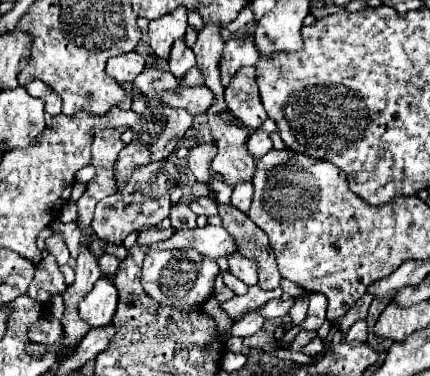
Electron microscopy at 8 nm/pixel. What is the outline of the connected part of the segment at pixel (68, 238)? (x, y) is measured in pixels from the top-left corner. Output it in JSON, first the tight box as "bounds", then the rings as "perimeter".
{"bounds":[51,220,81,258],"perimeter":[[[55,220],[55,222],[51,224],[51,228],[53,228],[53,232],[59,234],[59,236],[65,240],[65,244],[69,246],[71,258],[77,258],[77,254],[79,254],[79,240],[81,240],[81,232],[79,232],[77,224],[75,224],[75,222],[63,224],[61,220]]]}

